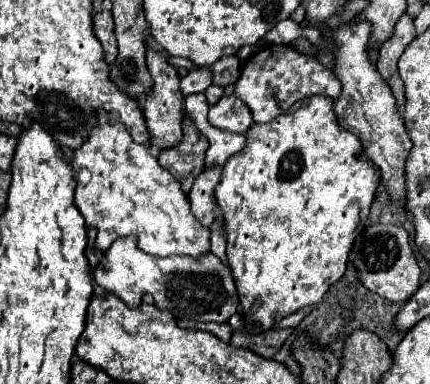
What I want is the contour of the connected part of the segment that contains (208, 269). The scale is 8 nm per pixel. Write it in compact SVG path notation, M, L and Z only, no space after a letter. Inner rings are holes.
M122 236L104 252L102 262L94 268L94 280L104 290L120 296L130 308L140 306L142 294L152 294L156 308L170 310L174 316L192 316L198 322L226 322L238 312L238 296L230 268L212 252L198 258L156 258L142 252L134 236Z

